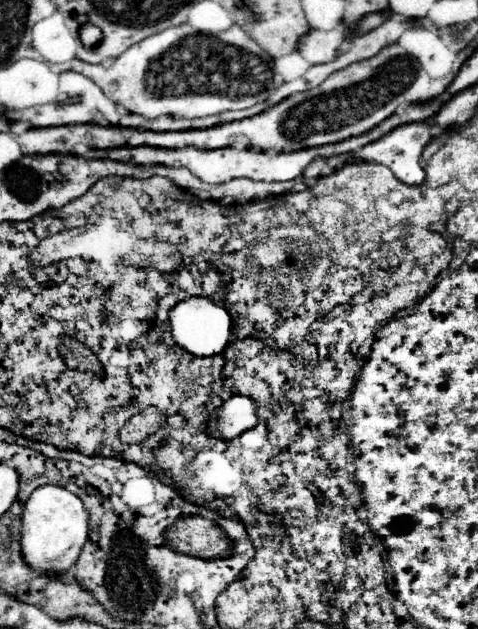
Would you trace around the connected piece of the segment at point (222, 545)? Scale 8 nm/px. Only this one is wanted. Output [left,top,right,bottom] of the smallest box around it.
[167,516,233,560]

